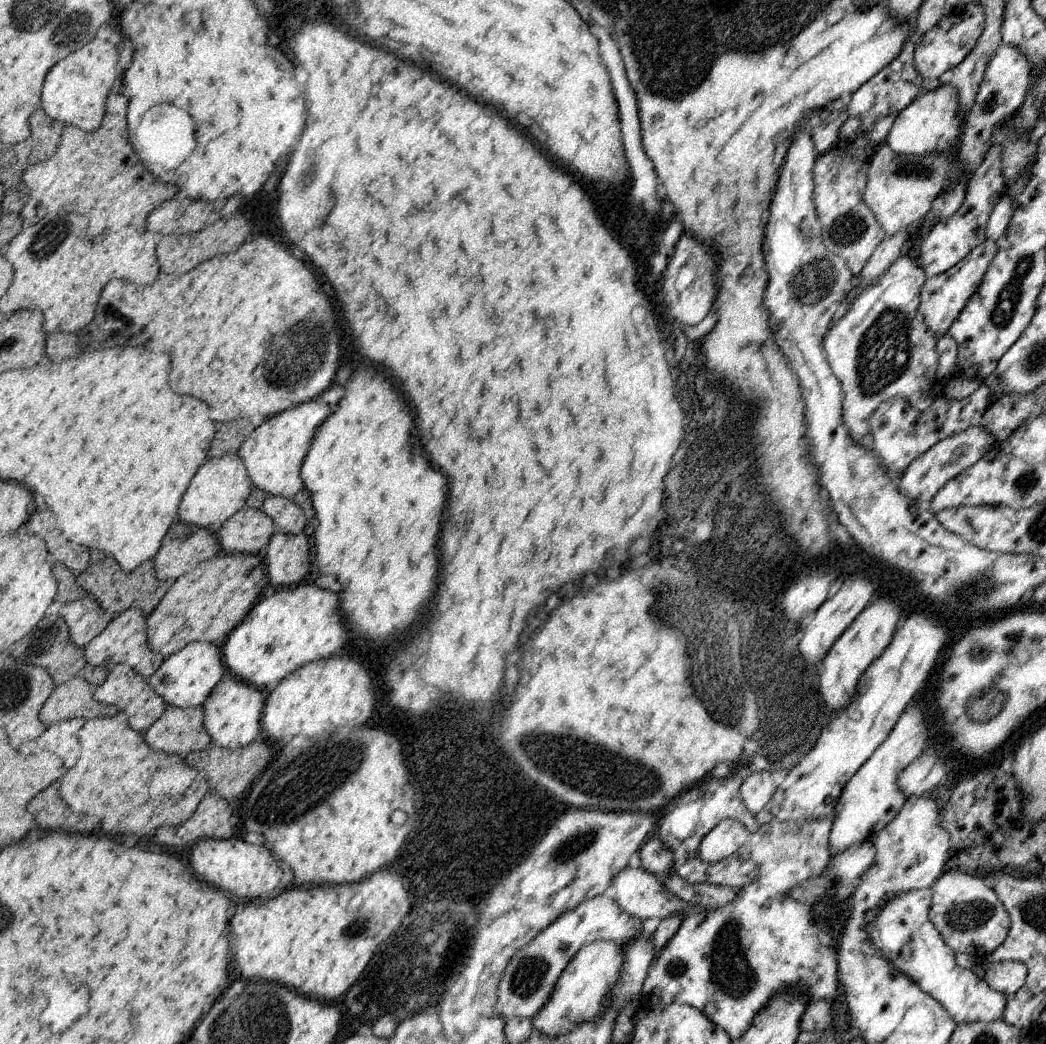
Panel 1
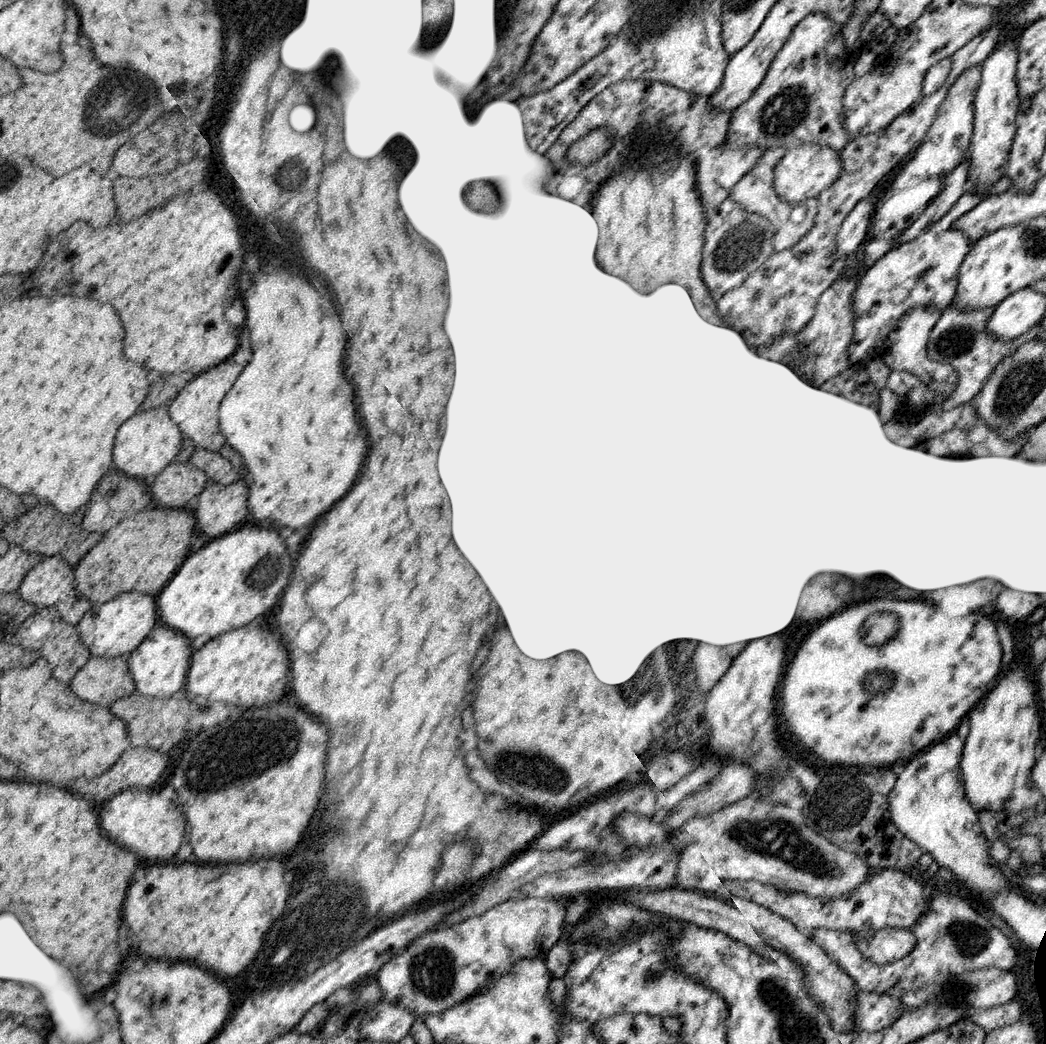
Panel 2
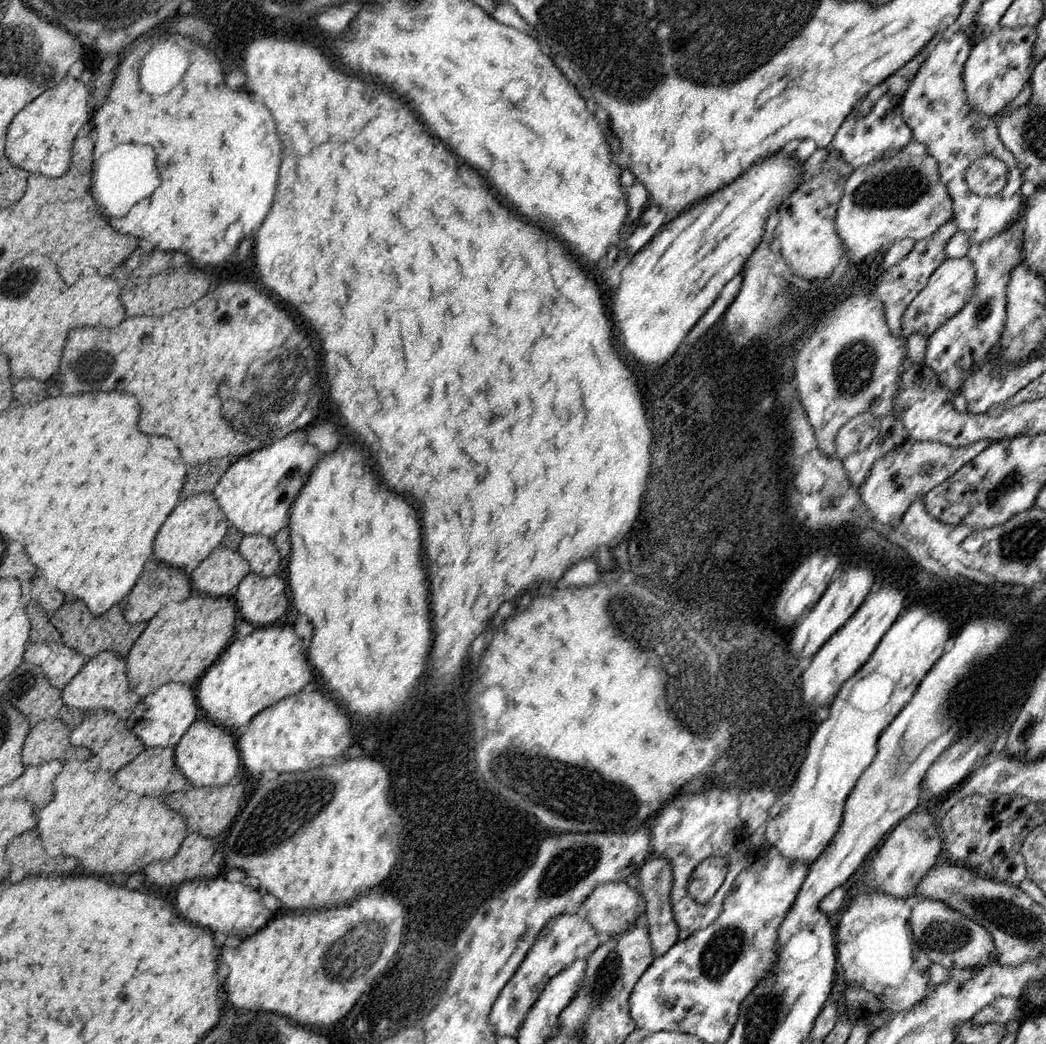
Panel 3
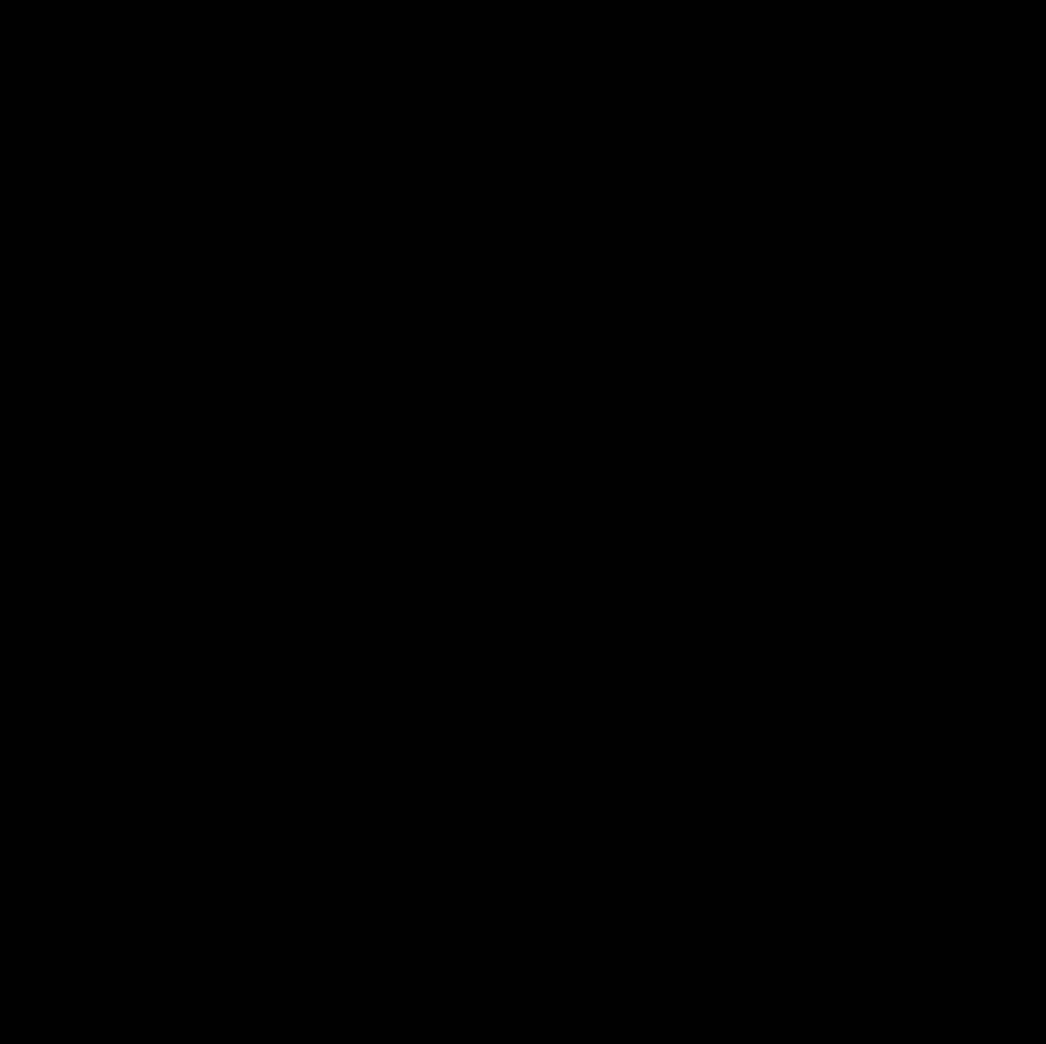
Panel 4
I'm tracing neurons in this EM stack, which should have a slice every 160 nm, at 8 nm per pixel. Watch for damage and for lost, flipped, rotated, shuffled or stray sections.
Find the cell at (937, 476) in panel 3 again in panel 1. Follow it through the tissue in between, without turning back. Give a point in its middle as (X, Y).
(927, 475)

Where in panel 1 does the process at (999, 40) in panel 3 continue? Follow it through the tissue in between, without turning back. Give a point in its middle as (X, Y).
(1009, 75)

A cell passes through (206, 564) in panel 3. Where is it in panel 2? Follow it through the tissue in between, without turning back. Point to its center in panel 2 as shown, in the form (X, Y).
(179, 484)

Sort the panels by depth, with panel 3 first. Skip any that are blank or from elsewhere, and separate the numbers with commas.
3, 1, 2

